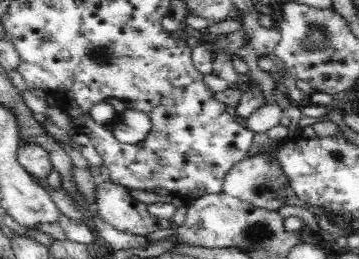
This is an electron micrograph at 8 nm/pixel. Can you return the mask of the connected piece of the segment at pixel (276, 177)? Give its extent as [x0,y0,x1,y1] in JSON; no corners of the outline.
[222,153,294,212]

